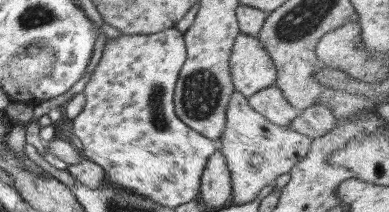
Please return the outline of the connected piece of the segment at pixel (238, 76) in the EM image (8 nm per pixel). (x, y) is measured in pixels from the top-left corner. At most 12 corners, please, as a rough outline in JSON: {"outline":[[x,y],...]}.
{"outline":[[242,32],[229,66],[235,92],[247,98],[274,86],[273,59]]}

